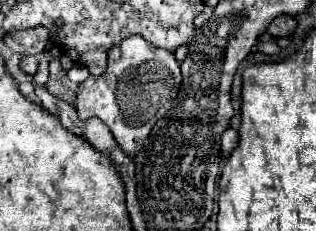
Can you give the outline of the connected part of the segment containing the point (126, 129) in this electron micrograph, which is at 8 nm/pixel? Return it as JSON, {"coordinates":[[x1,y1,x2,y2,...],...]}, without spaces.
{"coordinates":[[139,35,125,39,109,51,109,65,105,75,89,77,77,91,77,113,81,119,99,117,115,135,117,143,127,155,135,155,157,119,161,119,177,97,181,85,181,69,171,51,153,47]]}

